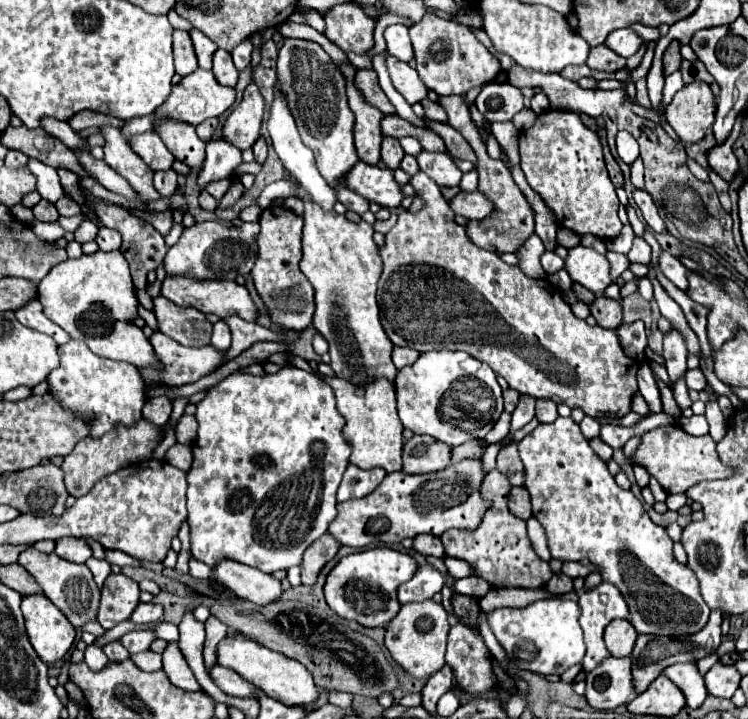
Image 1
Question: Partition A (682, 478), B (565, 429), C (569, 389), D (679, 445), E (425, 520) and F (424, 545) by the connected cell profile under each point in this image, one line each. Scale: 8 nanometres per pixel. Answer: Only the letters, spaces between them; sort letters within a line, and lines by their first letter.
A D
B
C
E
F

